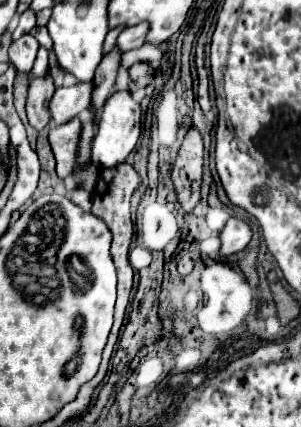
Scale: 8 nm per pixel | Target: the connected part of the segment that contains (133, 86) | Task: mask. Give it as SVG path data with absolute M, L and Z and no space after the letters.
M136 62L130 68L130 86L128 88L132 92L136 92L140 88L146 88L154 80L154 74L156 74L156 70L148 62Z

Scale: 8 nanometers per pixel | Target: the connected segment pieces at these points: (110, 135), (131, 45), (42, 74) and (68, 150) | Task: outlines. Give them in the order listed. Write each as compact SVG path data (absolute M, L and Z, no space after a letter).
M114 90L108 96L108 102L104 104L104 110L100 114L100 132L96 134L92 142L92 162L96 166L114 168L122 162L126 162L128 154L134 150L138 138L142 132L142 108L132 98L130 90Z
M140 22L136 26L130 26L126 28L120 36L118 36L118 48L122 52L126 50L134 50L134 48L140 48L146 44L146 34L148 34L148 22Z
M40 48L38 56L36 56L36 62L34 62L34 66L32 66L32 70L30 70L30 74L26 78L32 80L32 78L46 78L46 76L50 76L48 50Z
M72 118L70 122L50 130L50 146L56 156L56 172L60 178L70 176L72 166L76 166L76 142L80 142L80 126L80 118Z

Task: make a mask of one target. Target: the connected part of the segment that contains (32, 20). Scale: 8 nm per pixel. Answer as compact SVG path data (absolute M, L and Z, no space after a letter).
M28 8L26 12L22 12L22 14L20 14L20 20L18 20L18 28L14 30L12 38L14 38L14 40L16 40L16 38L20 38L22 34L30 32L34 26L36 26L36 14L34 14L34 10L32 10L32 8Z

